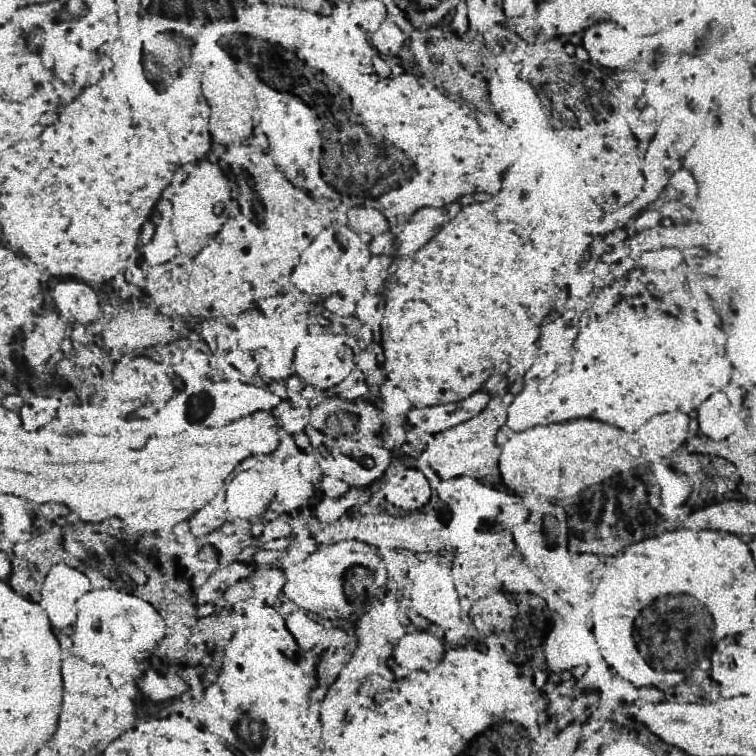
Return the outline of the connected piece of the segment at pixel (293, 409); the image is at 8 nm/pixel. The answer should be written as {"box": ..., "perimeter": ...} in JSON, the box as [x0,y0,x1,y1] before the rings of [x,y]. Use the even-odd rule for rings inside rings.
{"box":[279,406,309,434],"perimeter":[[[289,406],[289,408],[285,408],[285,410],[279,414],[279,424],[281,424],[287,432],[295,434],[295,432],[305,430],[305,426],[307,426],[307,416],[309,416],[309,410],[299,408],[299,406]]]}

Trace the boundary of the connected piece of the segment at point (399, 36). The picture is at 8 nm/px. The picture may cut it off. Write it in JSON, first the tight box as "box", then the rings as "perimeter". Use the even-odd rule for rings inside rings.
{"box":[371,24,405,56],"perimeter":[[[381,24],[371,32],[371,44],[381,56],[395,56],[402,51],[405,44],[405,34],[395,24]]]}

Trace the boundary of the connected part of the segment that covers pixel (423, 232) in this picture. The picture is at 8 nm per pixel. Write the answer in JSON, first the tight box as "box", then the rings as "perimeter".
{"box":[397,202,459,256],"perimeter":[[[457,202],[447,204],[443,208],[437,208],[437,210],[433,210],[433,208],[421,208],[421,210],[417,210],[417,214],[413,214],[413,218],[409,218],[409,222],[401,228],[401,234],[397,238],[397,254],[399,256],[415,254],[457,212],[459,212],[459,204]]]}

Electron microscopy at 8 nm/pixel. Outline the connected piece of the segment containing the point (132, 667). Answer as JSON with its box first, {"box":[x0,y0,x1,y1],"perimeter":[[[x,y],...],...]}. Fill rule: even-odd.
{"box":[71,590,165,680],"perimeter":[[[93,590],[77,600],[77,622],[71,634],[71,652],[77,660],[89,662],[99,670],[121,672],[129,680],[145,672],[145,654],[163,638],[165,626],[161,614],[145,600],[119,590]]]}

